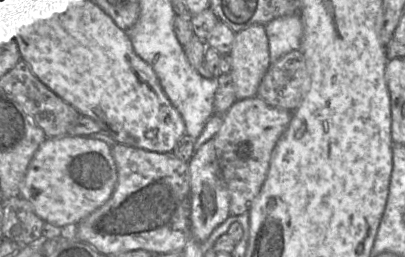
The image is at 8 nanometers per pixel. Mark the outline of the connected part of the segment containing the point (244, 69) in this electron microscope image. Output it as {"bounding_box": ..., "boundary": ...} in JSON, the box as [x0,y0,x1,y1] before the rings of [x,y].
{"bounding_box":[230,20,270,99],"boundary":[[[256,20],[236,27],[230,72],[237,99],[256,96],[259,84],[270,66],[266,23]]]}

